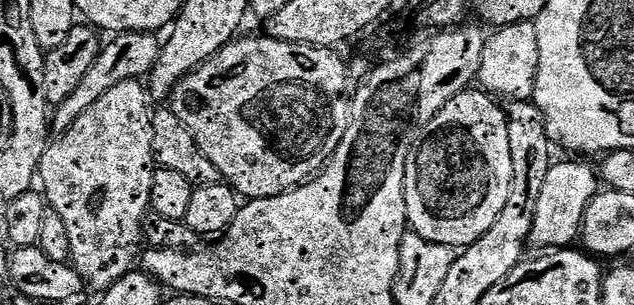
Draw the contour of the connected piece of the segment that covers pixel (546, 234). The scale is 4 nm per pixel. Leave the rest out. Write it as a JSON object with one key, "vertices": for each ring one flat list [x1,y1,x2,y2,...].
{"vertices":[[567,160,564,164,555,164,542,173,533,196,531,206,530,243,535,243,539,250,566,248,576,235,576,224,588,201,592,200,597,191,597,178,587,164,578,164,575,160]]}

